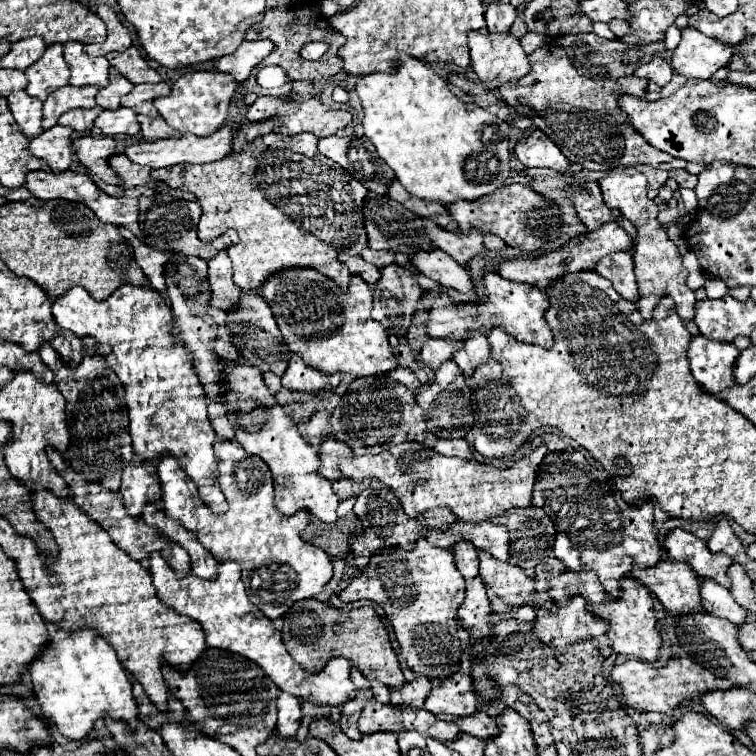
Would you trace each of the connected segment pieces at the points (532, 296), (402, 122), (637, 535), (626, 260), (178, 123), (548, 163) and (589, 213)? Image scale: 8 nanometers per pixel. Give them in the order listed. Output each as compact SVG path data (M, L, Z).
M485 272L483 274L483 286L487 290L487 298L471 304L449 304L449 306L433 306L427 310L427 334L433 338L455 338L463 340L467 330L481 330L489 332L493 326L505 328L515 340L525 342L525 344L537 344L541 348L551 348L553 346L553 334L543 320L543 314L547 310L545 294L529 284L517 284L511 280L501 278L495 272Z
M401 54L391 74L369 74L357 78L355 92L359 94L365 112L363 116L365 136L373 142L377 154L395 172L403 188L413 196L441 204L451 204L455 200L481 198L505 184L509 176L509 158L511 158L509 154L511 128L507 126L507 122L499 120L489 110L477 104L467 104L461 98L457 98L449 90L447 80L437 76L423 60L417 60L409 54Z
M547 452L541 466L537 468L531 504L543 508L553 520L557 528L553 552L569 570L593 570L603 582L607 578L619 580L633 568L649 568L661 560L661 546L653 528L653 504L625 502L605 470L601 466L597 470L595 464L589 464L583 452Z
M613 252L613 254L603 256L597 262L595 272L601 274L603 278L607 278L623 298L627 298L627 300L637 298L633 258L631 258L629 252Z
M209 70L209 72L185 72L173 86L171 94L165 98L155 98L155 108L165 122L175 128L179 134L195 134L195 136L211 136L217 132L229 112L231 100L239 94L241 82L237 82L231 74Z
M533 130L525 138L521 138L515 144L513 150L515 158L523 166L535 166L535 168L553 168L557 172L563 172L569 168L569 160L561 154L561 150L541 132Z
M597 182L573 184L573 186L565 186L563 190L567 192L571 204L575 206L579 220L589 230L595 230L597 226L601 226L605 222L615 222L621 216L619 210L605 206L603 196L601 196L601 188Z

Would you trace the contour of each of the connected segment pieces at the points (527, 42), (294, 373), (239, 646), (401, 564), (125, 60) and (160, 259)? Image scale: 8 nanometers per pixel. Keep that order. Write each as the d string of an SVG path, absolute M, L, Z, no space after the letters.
M527 32L523 38L521 38L521 44L523 44L523 50L527 54L531 54L535 48L543 46L547 42L547 36L545 34L539 34L539 32Z
M291 354L289 366L281 376L281 382L289 390L305 390L305 392L319 392L331 390L341 382L341 374L323 374L321 370L313 370L305 366L299 354Z
M151 552L149 556L149 572L153 576L153 584L157 588L157 596L173 606L179 614L197 620L203 626L205 640L213 648L225 648L229 652L241 654L253 662L257 662L265 674L285 692L301 698L311 700L315 704L331 704L339 706L347 702L355 694L355 686L349 680L351 664L345 658L331 658L323 670L309 674L307 670L299 668L295 660L289 656L281 642L281 632L273 626L273 622L249 600L245 586L241 582L241 568L235 560L219 562L219 572L213 580L205 580L191 574L183 578L167 564L167 560L159 552Z
M419 538L413 550L381 548L373 554L361 576L353 578L349 586L339 592L339 598L343 602L373 600L383 606L395 630L401 654L407 666L417 674L443 680L453 670L459 670L461 640L457 636L455 614L465 598L465 580L455 568L449 550L429 544L425 538Z
M129 46L123 52L117 52L109 58L111 66L117 68L129 82L143 84L143 82L161 82L163 78L147 64L141 52L135 46Z
M117 226L119 234L131 242L133 250L135 250L135 262L143 268L147 280L151 282L151 286L159 292L165 290L165 280L163 280L163 266L165 262L169 260L169 252L163 252L163 250L155 250L147 244L143 244L133 232L129 232L125 226Z

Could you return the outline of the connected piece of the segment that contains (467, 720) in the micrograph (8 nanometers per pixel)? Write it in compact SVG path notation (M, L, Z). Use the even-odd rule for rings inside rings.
M477 710L475 714L469 714L469 716L461 716L461 718L455 718L455 716L449 716L449 714L437 714L437 718L455 722L463 732L473 734L473 736L477 736L477 738L481 738L481 740L491 738L493 734L497 734L497 726L495 726L493 718L487 716L487 714L481 712L481 710Z

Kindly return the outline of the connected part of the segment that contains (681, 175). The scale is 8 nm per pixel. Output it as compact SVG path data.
M671 170L669 178L673 178L679 184L679 188L695 188L697 184L697 176L689 174L687 170Z

